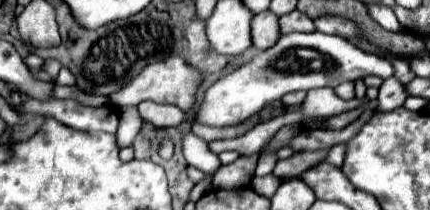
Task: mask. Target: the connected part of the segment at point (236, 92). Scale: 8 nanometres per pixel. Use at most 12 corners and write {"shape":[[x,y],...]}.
{"shape":[[284,34],[210,86],[194,118],[236,126],[288,92],[372,74],[388,60],[342,36]]}

